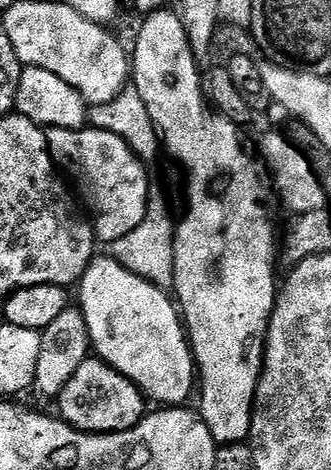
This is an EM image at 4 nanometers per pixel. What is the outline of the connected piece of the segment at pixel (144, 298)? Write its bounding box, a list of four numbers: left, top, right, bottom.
[79,255,195,405]

